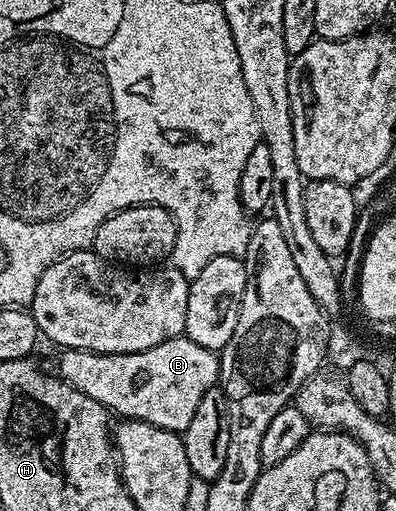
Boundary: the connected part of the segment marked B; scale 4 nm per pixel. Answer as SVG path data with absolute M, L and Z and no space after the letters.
M175 336L172 340L162 342L158 346L154 346L150 350L142 350L141 352L127 352L126 354L106 354L105 352L79 352L76 348L69 348L59 353L60 361L57 362L55 371L60 379L65 380L70 386L74 386L78 390L82 390L84 394L90 394L90 398L94 398L94 402L102 402L102 406L108 409L109 413L115 414L117 417L127 418L129 420L141 420L150 426L158 426L162 430L170 430L171 432L183 433L186 426L190 426L190 418L194 418L194 410L198 410L198 402L202 402L202 394L206 394L206 390L217 387L220 378L220 358L217 353L211 352L206 346L198 346L198 342L191 340L189 336Z

